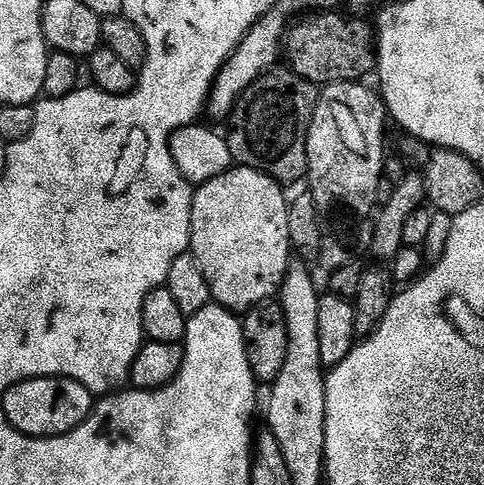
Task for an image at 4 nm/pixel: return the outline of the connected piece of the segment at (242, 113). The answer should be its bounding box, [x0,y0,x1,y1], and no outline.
[227,69,319,185]

